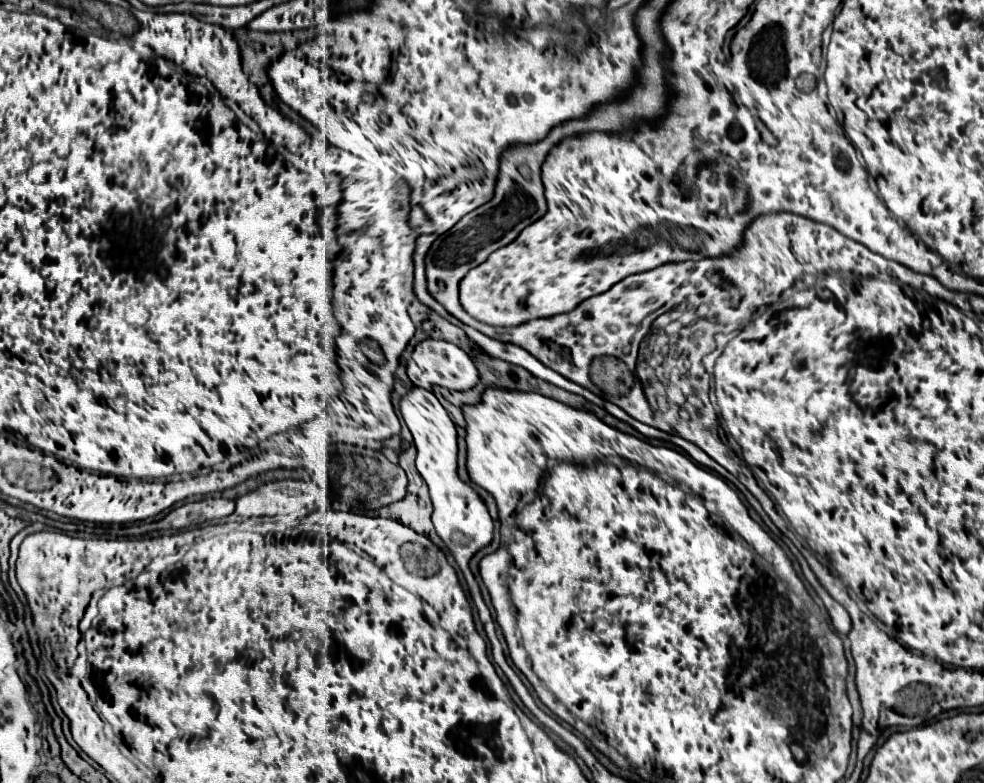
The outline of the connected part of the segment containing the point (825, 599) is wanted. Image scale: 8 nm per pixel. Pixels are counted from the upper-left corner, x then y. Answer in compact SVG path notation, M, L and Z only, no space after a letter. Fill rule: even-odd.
M800 555L800 567L802 567L802 573L804 573L806 581L814 587L814 591L816 591L818 597L822 599L822 603L824 603L824 607L826 607L830 619L832 619L832 625L834 625L836 633L838 633L838 635L846 635L846 633L850 631L850 627L852 627L852 625L850 625L850 615L848 615L848 611L846 611L840 603L836 603L836 601L822 589L822 585L816 581L814 573L810 571L810 567L808 567L808 563L806 563L806 559L804 559L802 555Z

